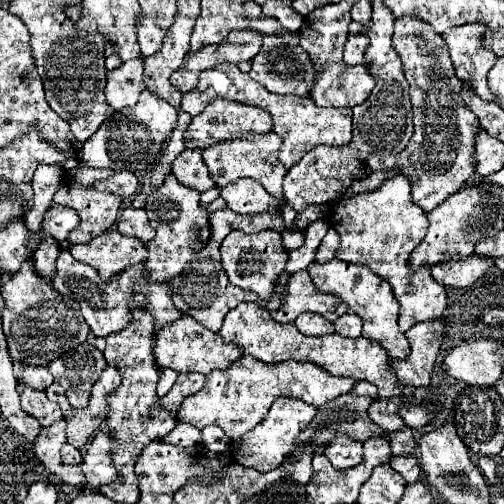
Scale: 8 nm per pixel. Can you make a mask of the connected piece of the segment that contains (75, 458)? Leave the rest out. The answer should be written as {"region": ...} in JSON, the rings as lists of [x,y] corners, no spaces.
{"region":[[[71,444],[63,446],[61,456],[63,456],[63,464],[81,464],[81,452],[77,448],[73,448]]]}

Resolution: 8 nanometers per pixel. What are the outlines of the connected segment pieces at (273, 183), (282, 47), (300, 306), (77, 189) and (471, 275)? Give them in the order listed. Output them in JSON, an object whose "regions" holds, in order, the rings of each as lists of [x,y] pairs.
{"regions":[[[[275,132],[269,134],[247,134],[247,138],[237,138],[237,140],[229,140],[229,142],[219,142],[211,148],[203,150],[203,160],[209,168],[211,178],[215,180],[215,184],[227,186],[239,178],[253,178],[257,182],[263,184],[263,188],[271,194],[271,196],[279,196],[283,200],[283,176],[287,172],[287,168],[283,168],[283,164],[279,162],[279,146],[281,140]]],[[[283,34],[283,36],[263,36],[263,46],[259,54],[251,60],[249,76],[263,84],[273,94],[295,94],[309,96],[315,84],[315,68],[307,56],[307,52],[299,44],[299,34]]],[[[299,270],[289,278],[287,296],[281,302],[279,310],[271,312],[275,322],[293,322],[303,312],[317,312],[329,322],[335,322],[347,312],[347,304],[337,296],[327,296],[319,292],[307,270]]],[[[79,166],[79,168],[65,172],[63,182],[54,194],[53,201],[58,205],[66,206],[67,204],[67,206],[76,209],[79,218],[81,218],[81,224],[71,232],[71,238],[69,238],[71,244],[87,242],[87,240],[99,236],[101,232],[109,230],[115,224],[117,212],[119,212],[119,202],[121,202],[119,196],[115,196],[111,192],[99,192],[93,188],[95,182],[105,180],[107,176],[111,176],[109,168],[89,168],[89,166]]],[[[469,256],[465,260],[449,260],[447,264],[435,264],[431,268],[431,276],[449,288],[465,288],[471,286],[477,278],[493,268],[493,260],[485,256]]]]}

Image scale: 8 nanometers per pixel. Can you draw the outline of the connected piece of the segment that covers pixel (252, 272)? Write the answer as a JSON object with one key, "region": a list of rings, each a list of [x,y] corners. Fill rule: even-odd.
{"region":[[[233,230],[221,244],[221,264],[231,284],[243,290],[251,290],[263,300],[269,300],[273,296],[273,288],[275,288],[279,274],[285,270],[287,250],[281,246],[279,232],[265,230],[259,234],[245,234],[241,230]]]}

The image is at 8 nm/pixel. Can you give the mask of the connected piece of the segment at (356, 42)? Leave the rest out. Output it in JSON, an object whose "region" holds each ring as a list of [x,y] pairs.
{"region":[[[351,34],[347,38],[347,44],[345,44],[345,62],[349,66],[355,66],[355,64],[367,64],[367,58],[365,58],[365,48],[367,48],[367,34]]]}

